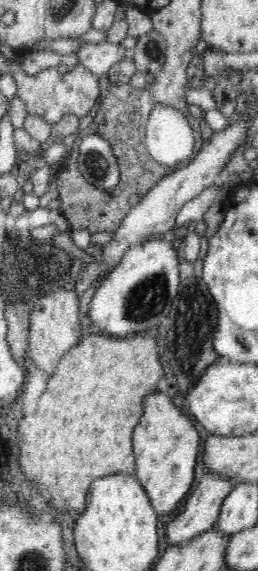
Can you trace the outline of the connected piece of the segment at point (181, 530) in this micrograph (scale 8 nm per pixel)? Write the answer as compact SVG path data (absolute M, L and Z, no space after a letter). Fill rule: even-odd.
M203 475L197 487L191 490L191 495L185 499L183 511L167 523L168 545L179 546L212 529L223 500L234 487L235 483L227 478Z

